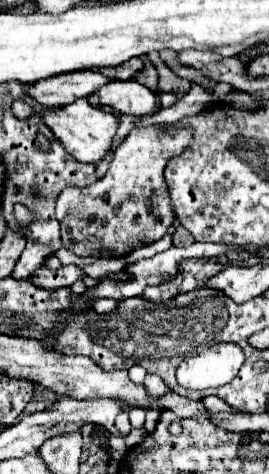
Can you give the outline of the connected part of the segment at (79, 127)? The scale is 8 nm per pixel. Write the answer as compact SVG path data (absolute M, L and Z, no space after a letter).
M78 99L76 103L60 109L46 109L42 113L42 121L50 127L50 131L62 143L62 147L82 163L98 163L108 153L112 139L118 131L116 115L92 107L86 99Z

